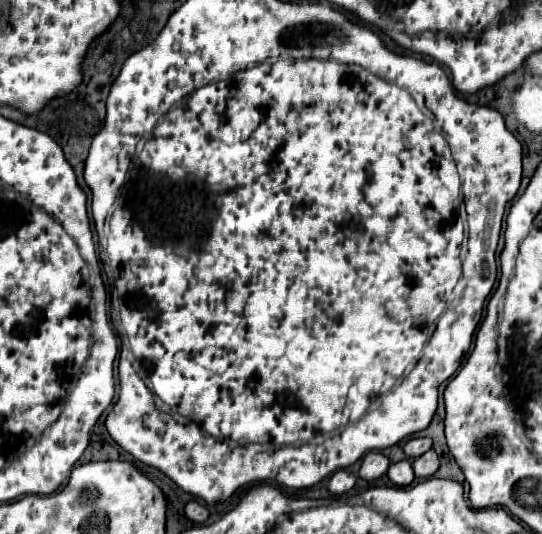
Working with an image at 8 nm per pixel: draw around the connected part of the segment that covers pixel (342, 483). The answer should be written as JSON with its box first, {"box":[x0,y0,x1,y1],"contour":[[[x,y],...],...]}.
{"box":[328,470,356,496],"contour":[[[338,470],[338,472],[334,472],[334,474],[330,476],[330,480],[328,480],[328,490],[330,490],[332,494],[336,494],[336,496],[342,496],[342,494],[350,492],[350,490],[354,488],[354,484],[356,484],[356,476],[354,476],[354,474],[350,474],[350,472],[346,472],[346,470]]]}

